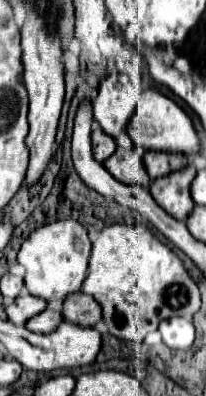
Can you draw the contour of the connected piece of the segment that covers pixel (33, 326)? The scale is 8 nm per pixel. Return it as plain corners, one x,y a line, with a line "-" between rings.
45,309
43,313
39,313
37,317
33,317
31,321
27,321
27,329
33,333
51,333
55,327
59,327
59,323
63,323
63,315
57,309

